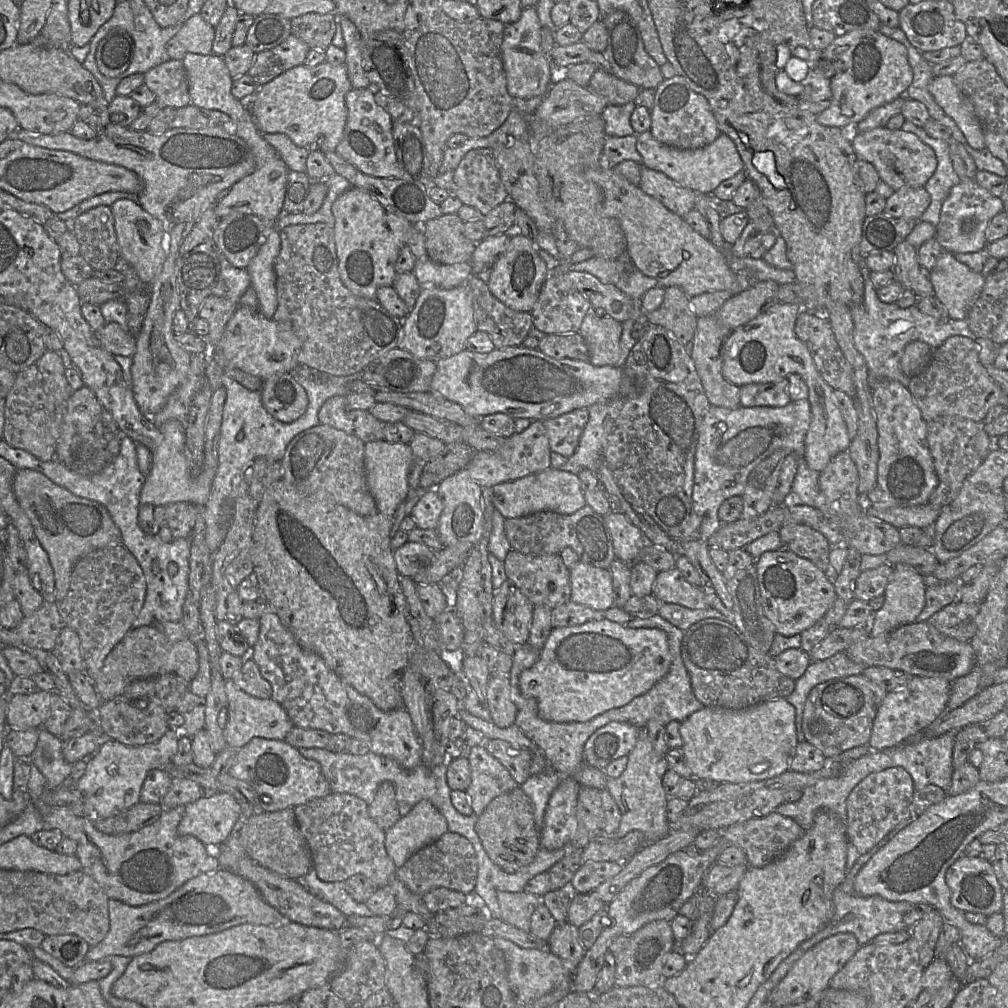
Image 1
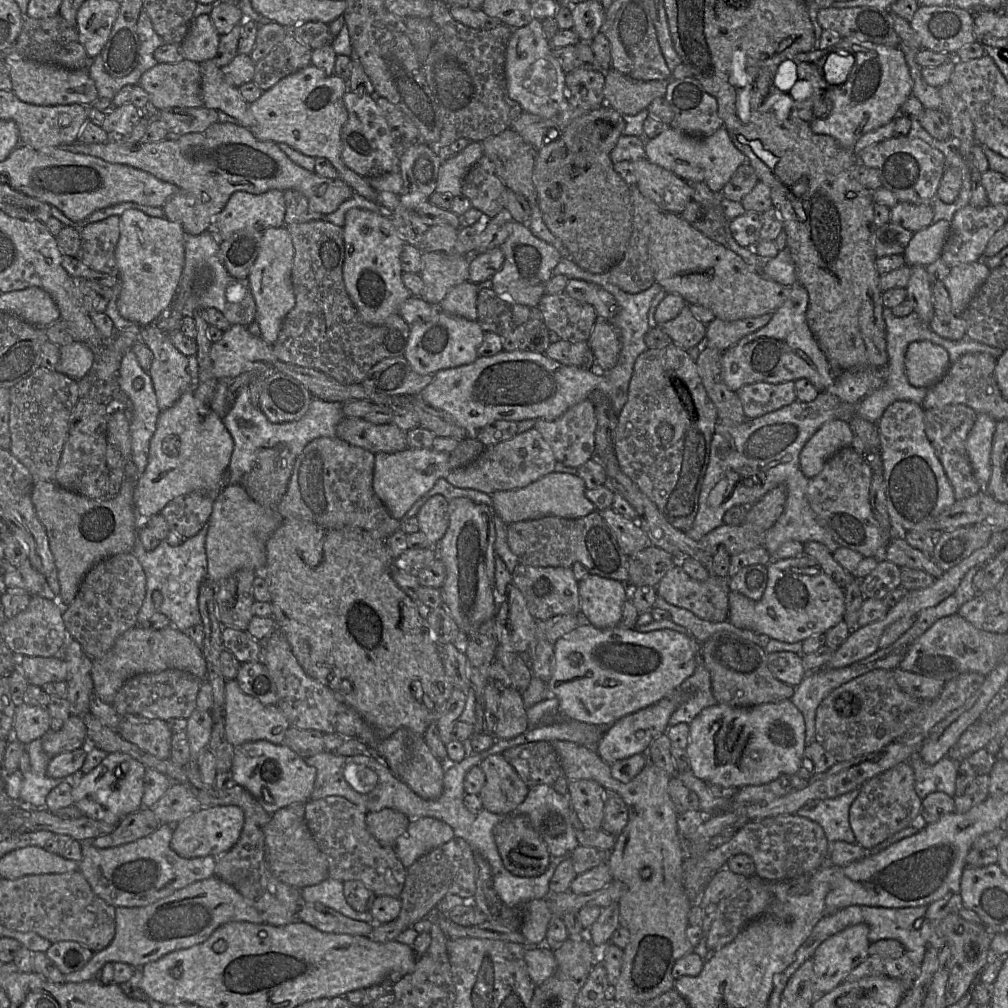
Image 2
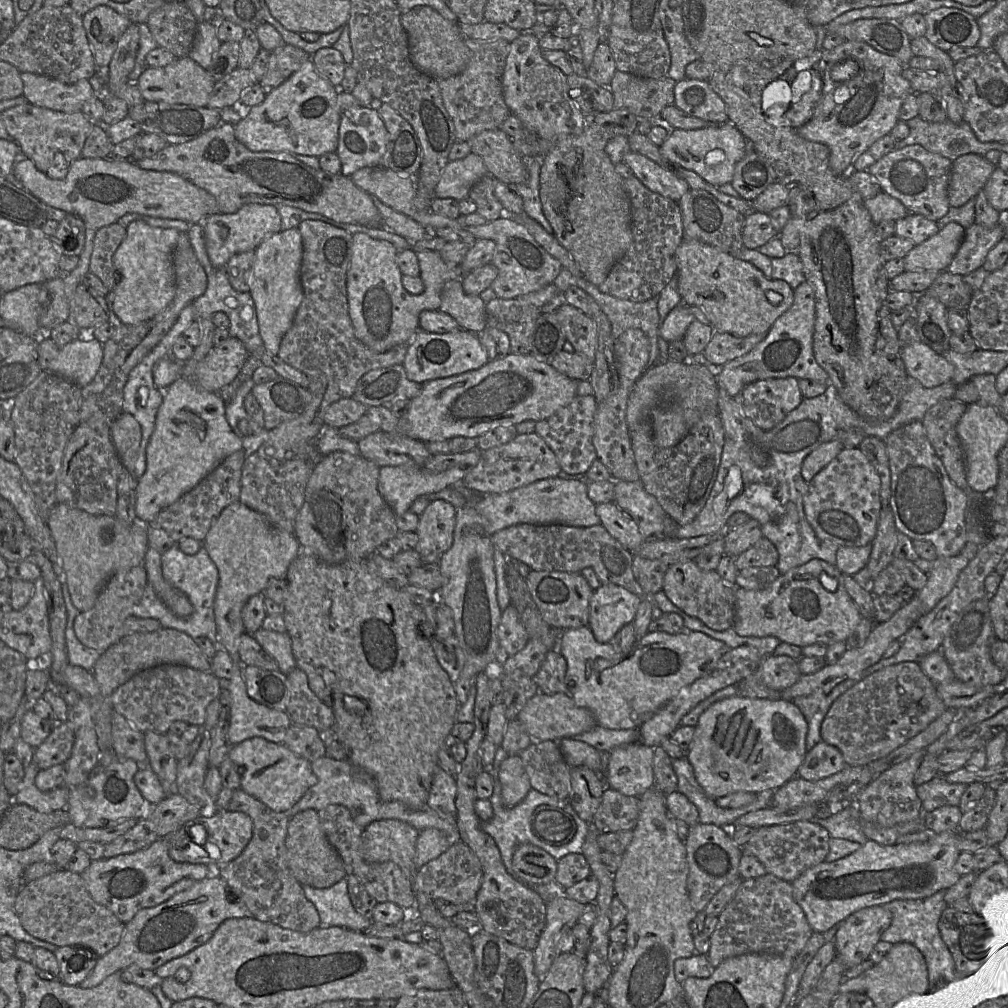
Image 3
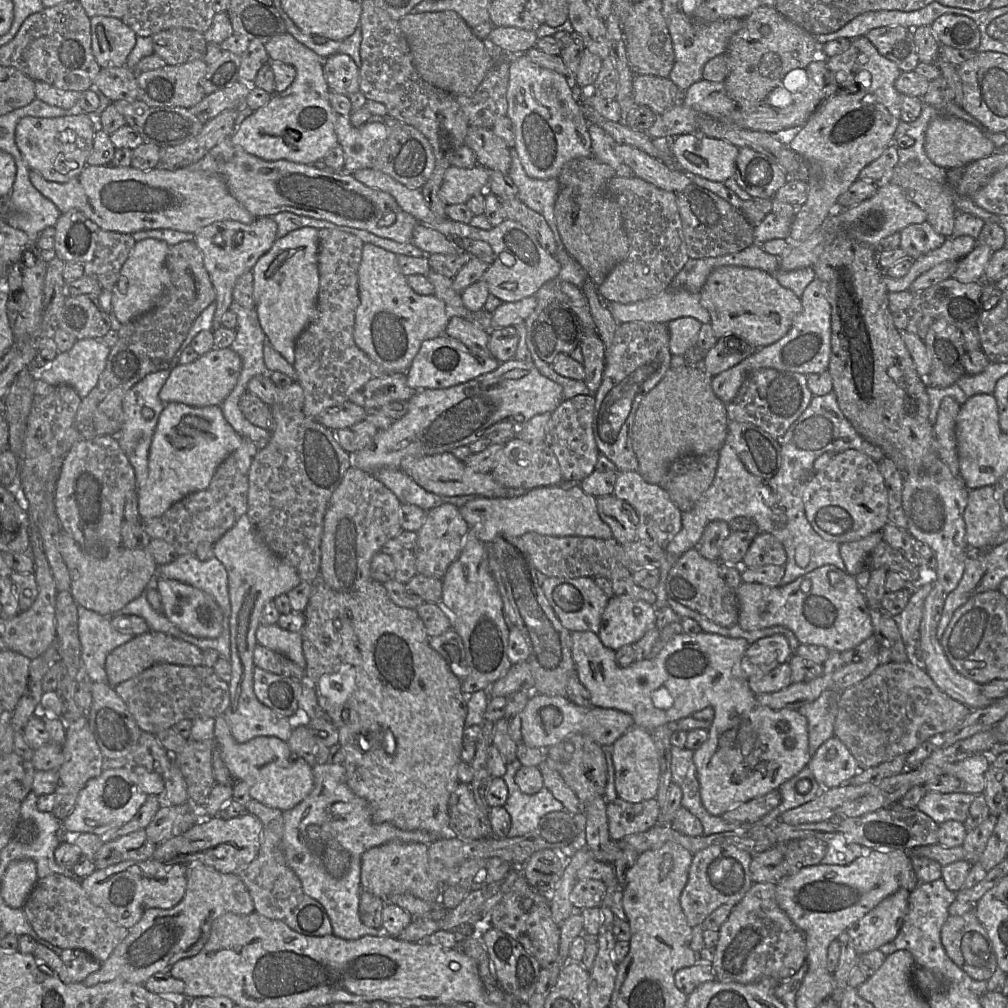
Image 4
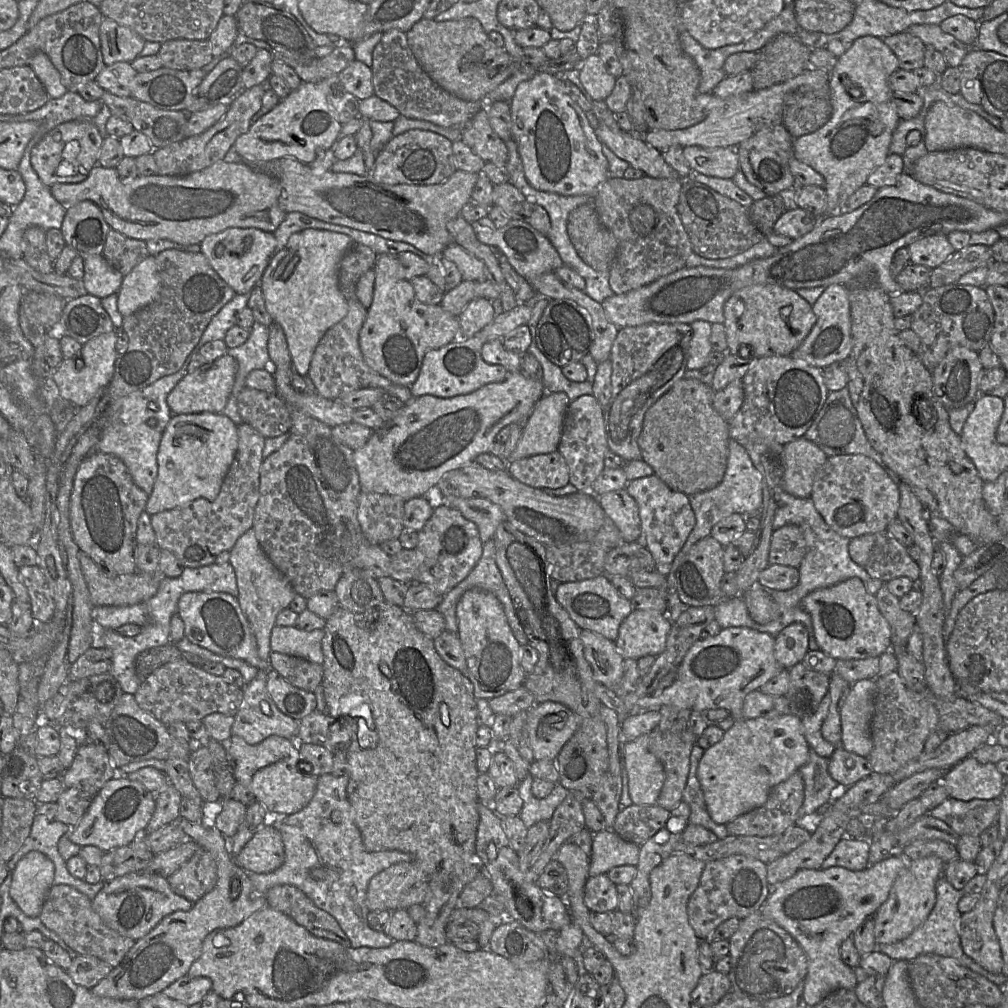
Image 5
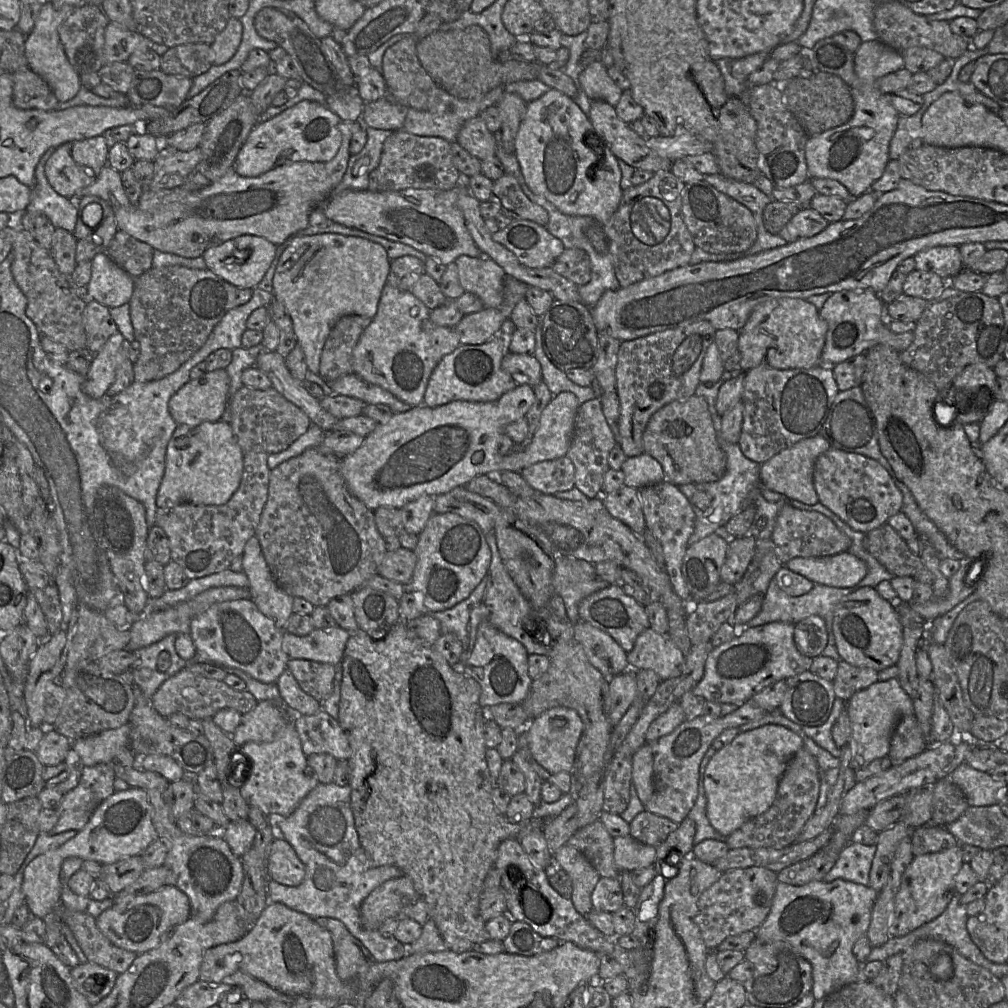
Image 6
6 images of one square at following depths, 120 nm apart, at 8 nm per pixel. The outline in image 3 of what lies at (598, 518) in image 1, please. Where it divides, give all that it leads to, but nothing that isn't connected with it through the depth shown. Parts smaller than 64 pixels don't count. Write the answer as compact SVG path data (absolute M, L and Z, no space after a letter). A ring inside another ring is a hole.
M517 524L494 533L492 542L509 561L522 562L532 570L580 573L584 568L592 568L602 584L615 584L640 597L647 596L633 574L634 553L610 535L602 524L590 527Z

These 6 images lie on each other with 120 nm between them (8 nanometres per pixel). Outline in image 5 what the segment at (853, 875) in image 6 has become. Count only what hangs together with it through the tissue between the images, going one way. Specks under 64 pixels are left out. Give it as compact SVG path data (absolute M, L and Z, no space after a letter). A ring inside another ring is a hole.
M844 837L824 860L821 868L843 867L852 871L868 867L870 844L864 840Z

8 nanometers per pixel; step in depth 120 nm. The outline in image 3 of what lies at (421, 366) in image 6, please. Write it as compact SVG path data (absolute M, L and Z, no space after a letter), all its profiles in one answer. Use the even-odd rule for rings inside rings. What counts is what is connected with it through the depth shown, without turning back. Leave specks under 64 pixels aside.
M358 232L352 235L351 259L347 270L349 315L355 336L364 345L378 352L409 344L419 328L419 315L424 310L438 310L441 293L447 281L461 279L460 265L446 263L438 251L417 253L424 291L414 295L402 285L402 273L397 264L398 250L390 242L377 240Z

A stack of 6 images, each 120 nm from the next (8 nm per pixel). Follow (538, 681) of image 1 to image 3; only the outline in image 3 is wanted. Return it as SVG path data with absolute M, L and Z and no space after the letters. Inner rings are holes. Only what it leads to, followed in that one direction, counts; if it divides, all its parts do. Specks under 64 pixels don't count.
M590 626L566 629L560 634L558 646L553 650L561 653L567 661L566 683L570 695L579 707L590 710L598 726L624 730L637 729L659 709L675 698L680 691L697 679L710 673L719 659L730 648L722 641L697 631L690 634L648 632L630 650L621 650L611 643L596 640Z

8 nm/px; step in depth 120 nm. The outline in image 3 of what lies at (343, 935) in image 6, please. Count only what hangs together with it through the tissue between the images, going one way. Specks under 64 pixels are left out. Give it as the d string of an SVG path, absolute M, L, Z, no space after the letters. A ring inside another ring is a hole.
M241 788L233 791L227 810L248 815L253 821L253 835L239 856L214 870L217 875L226 881L255 919L298 932L320 927L316 907L305 897L302 885L288 865L285 844L289 822L287 814L273 811Z

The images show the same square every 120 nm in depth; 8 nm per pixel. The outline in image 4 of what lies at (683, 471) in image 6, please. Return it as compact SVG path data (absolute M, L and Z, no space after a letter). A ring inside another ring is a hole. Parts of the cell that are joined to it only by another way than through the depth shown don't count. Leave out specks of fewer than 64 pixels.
M696 365L670 367L639 404L632 426L632 446L639 463L638 471L645 481L661 484L670 464L677 458L719 452L725 444L729 424L727 404L714 394L712 378L703 368L698 368Z

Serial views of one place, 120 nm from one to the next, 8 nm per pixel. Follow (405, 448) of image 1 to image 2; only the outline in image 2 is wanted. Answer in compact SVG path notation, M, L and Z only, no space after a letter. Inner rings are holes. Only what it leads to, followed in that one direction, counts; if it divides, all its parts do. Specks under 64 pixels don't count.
M412 447L395 453L375 454L373 490L393 518L400 520L420 497L431 490L437 480L446 478L453 471L449 454L432 448Z

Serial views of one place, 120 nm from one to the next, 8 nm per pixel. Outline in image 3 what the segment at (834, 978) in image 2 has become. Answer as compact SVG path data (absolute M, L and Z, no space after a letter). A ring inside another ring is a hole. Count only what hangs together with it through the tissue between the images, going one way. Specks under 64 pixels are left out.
M882 906L864 908L851 914L841 922L834 937L836 959L846 970L869 960L891 921L891 912Z

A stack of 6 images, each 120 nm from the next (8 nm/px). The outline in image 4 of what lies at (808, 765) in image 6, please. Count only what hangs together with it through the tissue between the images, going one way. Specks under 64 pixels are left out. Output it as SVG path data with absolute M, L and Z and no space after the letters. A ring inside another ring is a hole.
M776 789L729 809L722 818L728 822L753 824L775 809L780 802L781 794Z

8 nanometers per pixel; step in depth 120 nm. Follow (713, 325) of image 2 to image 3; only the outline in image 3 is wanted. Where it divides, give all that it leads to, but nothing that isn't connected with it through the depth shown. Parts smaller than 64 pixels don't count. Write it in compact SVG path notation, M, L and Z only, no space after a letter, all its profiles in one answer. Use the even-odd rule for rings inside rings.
M714 331L711 340L702 353L707 365L718 368L751 351L765 335L754 334L737 337L729 333Z

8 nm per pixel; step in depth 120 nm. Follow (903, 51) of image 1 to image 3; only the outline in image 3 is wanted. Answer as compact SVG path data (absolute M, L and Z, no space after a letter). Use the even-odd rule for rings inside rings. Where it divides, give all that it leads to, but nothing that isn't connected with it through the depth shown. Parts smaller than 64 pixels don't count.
M845 41L832 50L822 51L822 97L816 114L797 131L801 137L829 147L830 166L837 175L847 175L856 157L875 141L891 133L900 120L899 113L904 100L914 93L902 76L904 67L899 59L879 52L862 41ZM846 59L855 60L859 71L847 81L836 82L830 76L831 68Z

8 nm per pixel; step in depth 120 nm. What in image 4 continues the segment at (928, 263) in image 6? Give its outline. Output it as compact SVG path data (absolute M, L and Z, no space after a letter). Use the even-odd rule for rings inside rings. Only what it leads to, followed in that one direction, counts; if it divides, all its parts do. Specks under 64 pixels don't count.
M928 223L912 224L900 231L900 247L908 258L915 260L932 250L939 248L947 239Z

